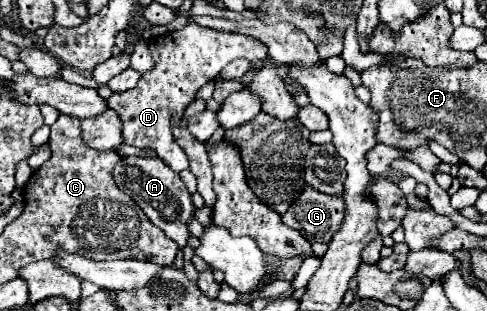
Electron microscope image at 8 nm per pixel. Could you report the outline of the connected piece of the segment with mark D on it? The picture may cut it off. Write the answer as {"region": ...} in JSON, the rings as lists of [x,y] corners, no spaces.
{"region":[[[188,24],[182,30],[174,32],[174,46],[162,44],[160,40],[152,40],[148,44],[152,58],[156,62],[154,70],[142,74],[136,88],[112,94],[108,98],[108,106],[116,110],[122,120],[122,138],[124,144],[138,146],[138,148],[152,148],[156,150],[158,158],[168,164],[176,174],[188,168],[188,158],[184,156],[182,148],[178,148],[172,130],[170,130],[170,116],[174,112],[182,112],[192,100],[194,94],[208,82],[214,82],[220,70],[236,58],[246,58],[250,62],[264,60],[266,48],[258,40],[242,34],[218,32],[210,28],[202,28],[196,24]]]}

